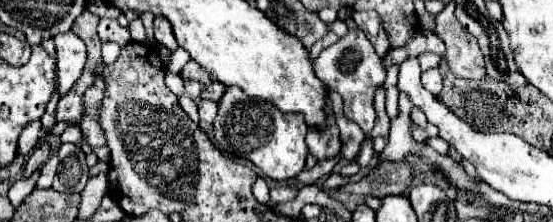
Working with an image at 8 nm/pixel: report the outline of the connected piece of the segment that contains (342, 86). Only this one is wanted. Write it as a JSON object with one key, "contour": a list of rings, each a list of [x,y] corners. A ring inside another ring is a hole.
{"contour":[[[349,30],[347,36],[339,38],[333,46],[325,48],[319,58],[313,62],[315,74],[327,82],[329,88],[339,92],[343,96],[345,104],[345,118],[357,122],[365,134],[369,134],[375,126],[375,106],[373,106],[373,96],[375,88],[385,82],[385,68],[381,58],[375,54],[371,42],[363,34],[363,30]]]}

